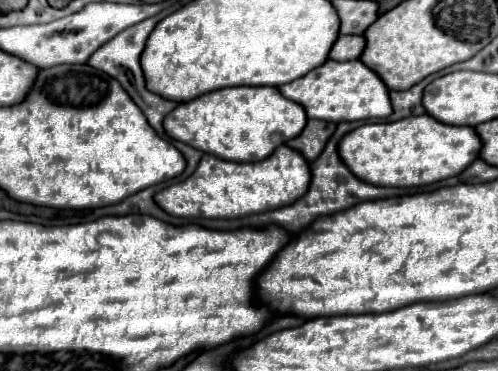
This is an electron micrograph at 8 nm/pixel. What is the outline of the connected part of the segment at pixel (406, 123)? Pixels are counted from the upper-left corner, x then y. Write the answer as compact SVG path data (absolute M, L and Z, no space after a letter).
M428 114L410 116L398 122L364 124L346 134L340 142L340 158L356 176L376 186L424 186L458 176L480 158L482 140L470 126L444 124Z

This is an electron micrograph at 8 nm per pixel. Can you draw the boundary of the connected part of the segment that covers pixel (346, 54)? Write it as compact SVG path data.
M340 36L330 50L330 58L334 58L334 60L358 60L360 54L364 52L364 44L366 44L366 40L362 36Z

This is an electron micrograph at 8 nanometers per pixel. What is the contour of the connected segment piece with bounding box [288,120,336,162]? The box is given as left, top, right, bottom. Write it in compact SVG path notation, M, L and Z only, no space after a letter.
M308 120L306 128L300 132L300 136L292 138L288 142L288 146L298 150L300 154L304 154L304 158L308 162L312 162L312 158L320 156L320 152L324 150L324 146L326 146L326 142L334 130L336 130L336 124L332 124L332 122Z

